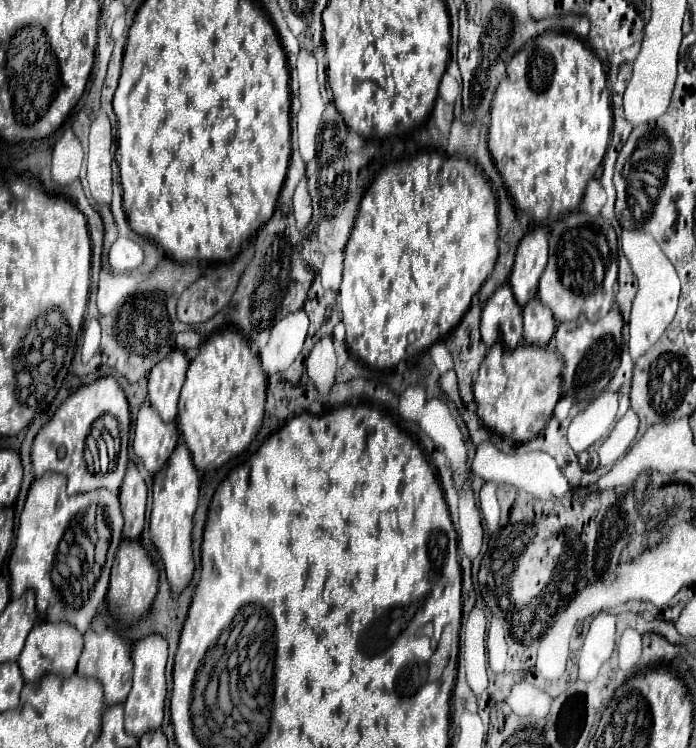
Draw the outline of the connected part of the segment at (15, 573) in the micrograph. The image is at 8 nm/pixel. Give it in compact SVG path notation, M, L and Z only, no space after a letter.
M46 473L46 477L38 477L30 485L28 499L20 515L14 549L8 559L12 595L18 597L26 589L34 589L38 615L44 621L66 621L72 623L80 633L84 633L90 627L90 621L96 615L98 605L106 597L108 577L120 541L122 541L122 513L118 493L108 489L94 489L68 497L66 477Z

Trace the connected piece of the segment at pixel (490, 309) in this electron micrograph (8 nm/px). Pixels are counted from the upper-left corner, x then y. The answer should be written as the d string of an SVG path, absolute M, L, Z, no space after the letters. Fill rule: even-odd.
M508 283L498 287L482 307L480 333L488 347L496 341L498 331L502 331L506 349L514 349L522 339L522 307L514 301Z

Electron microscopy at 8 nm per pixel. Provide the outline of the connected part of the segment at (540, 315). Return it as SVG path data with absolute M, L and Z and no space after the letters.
M540 299L528 301L524 305L524 339L528 343L548 345L554 331L556 331L556 321L550 309L546 309L546 305L542 305Z

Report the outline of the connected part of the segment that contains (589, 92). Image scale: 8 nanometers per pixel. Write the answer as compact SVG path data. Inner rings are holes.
M542 33L538 35L534 41L530 41L524 49L520 49L512 61L506 65L506 77L500 81L494 99L492 99L492 109L490 109L490 127L488 127L488 147L490 147L490 155L498 167L498 171L502 173L506 187L510 191L510 195L514 197L516 207L530 215L536 223L548 223L558 219L560 215L564 215L568 209L574 209L580 205L584 189L588 185L588 181L594 177L596 169L600 167L604 153L608 149L608 141L610 141L610 129L612 129L612 109L610 109L610 91L606 89L606 73L602 67L602 61L594 55L594 51L578 37L574 37L572 33Z

